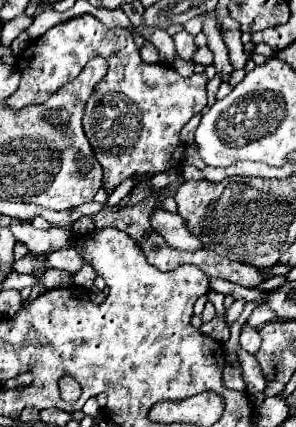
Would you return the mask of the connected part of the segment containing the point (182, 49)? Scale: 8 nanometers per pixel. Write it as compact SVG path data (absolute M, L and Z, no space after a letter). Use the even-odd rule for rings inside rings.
M183 30L183 32L179 32L179 34L173 36L173 42L175 42L177 54L179 54L183 60L191 60L191 56L195 54L195 48L197 48L195 42L193 42L193 36Z

